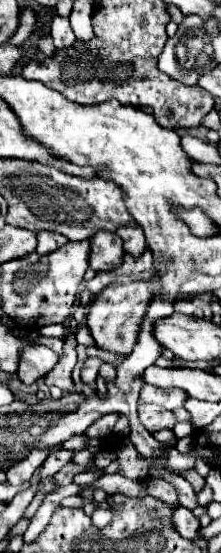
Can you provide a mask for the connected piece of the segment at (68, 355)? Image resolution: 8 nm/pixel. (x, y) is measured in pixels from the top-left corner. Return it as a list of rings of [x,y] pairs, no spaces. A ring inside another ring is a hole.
[[[73,334],[67,338],[65,342],[65,354],[63,358],[57,362],[57,366],[45,374],[45,384],[47,386],[57,386],[63,392],[69,392],[73,388],[73,380],[71,380],[71,370],[77,362],[77,352],[75,352],[75,340]]]

